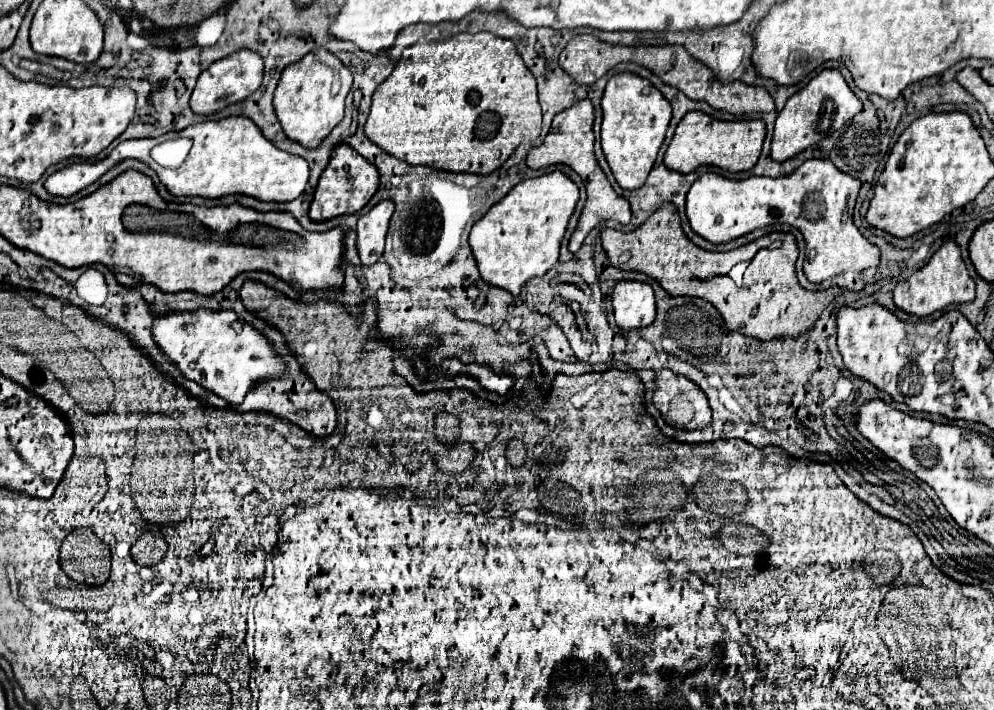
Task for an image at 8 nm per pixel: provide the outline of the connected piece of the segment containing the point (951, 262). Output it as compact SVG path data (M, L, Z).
M947 240L921 270L911 274L907 280L901 280L893 290L895 306L907 314L917 314L917 316L929 316L937 310L947 308L949 304L971 302L973 298L975 298L975 282L971 280L961 260L959 246L953 240Z

